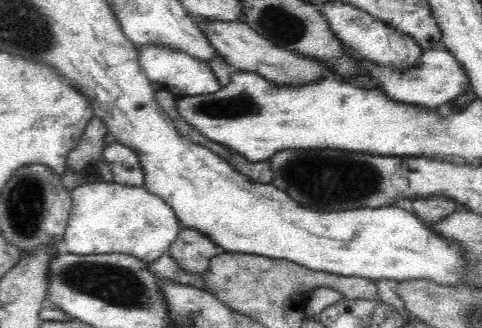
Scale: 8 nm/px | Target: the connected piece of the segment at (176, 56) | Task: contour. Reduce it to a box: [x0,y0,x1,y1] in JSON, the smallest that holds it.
[139,46,220,95]

